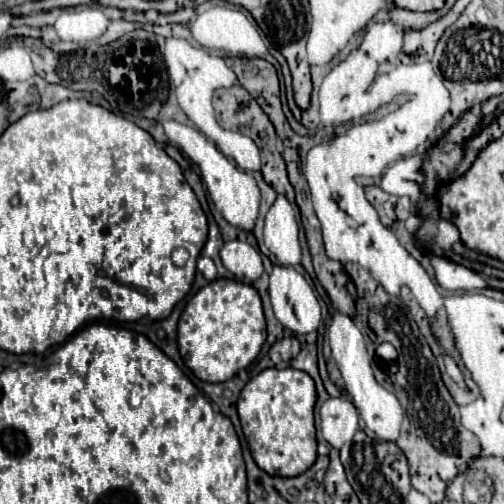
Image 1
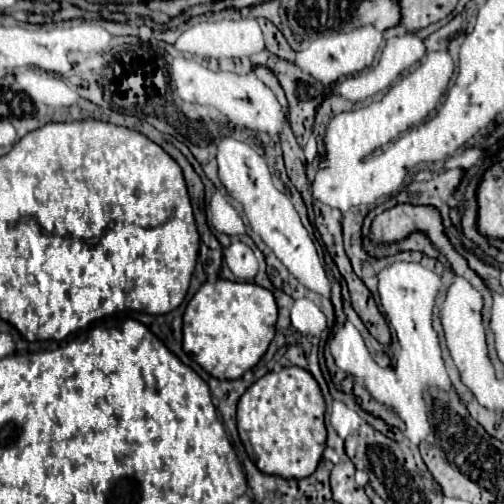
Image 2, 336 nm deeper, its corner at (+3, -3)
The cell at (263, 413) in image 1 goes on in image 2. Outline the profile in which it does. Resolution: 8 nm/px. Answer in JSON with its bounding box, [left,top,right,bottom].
[238,366,326,478]

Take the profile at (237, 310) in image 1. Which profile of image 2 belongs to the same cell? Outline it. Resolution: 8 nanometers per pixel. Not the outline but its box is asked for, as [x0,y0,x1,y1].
[182,280,276,380]

